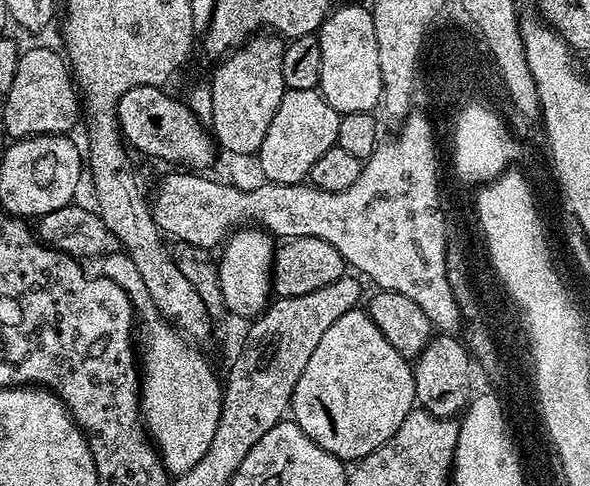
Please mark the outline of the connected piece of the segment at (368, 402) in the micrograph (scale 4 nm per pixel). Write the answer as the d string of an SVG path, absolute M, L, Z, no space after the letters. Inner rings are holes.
M354 308L323 332L323 340L319 340L295 384L291 418L331 456L360 460L395 436L416 402L410 359L387 344L368 312Z

